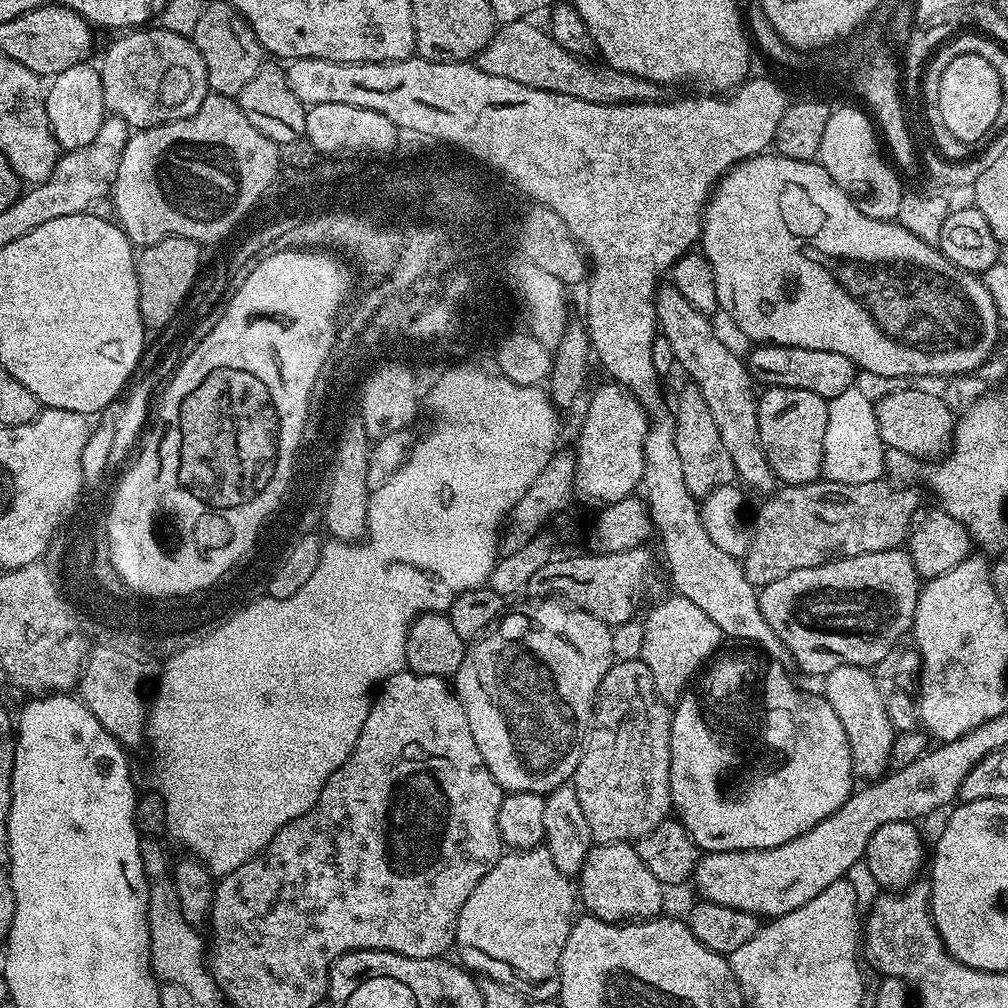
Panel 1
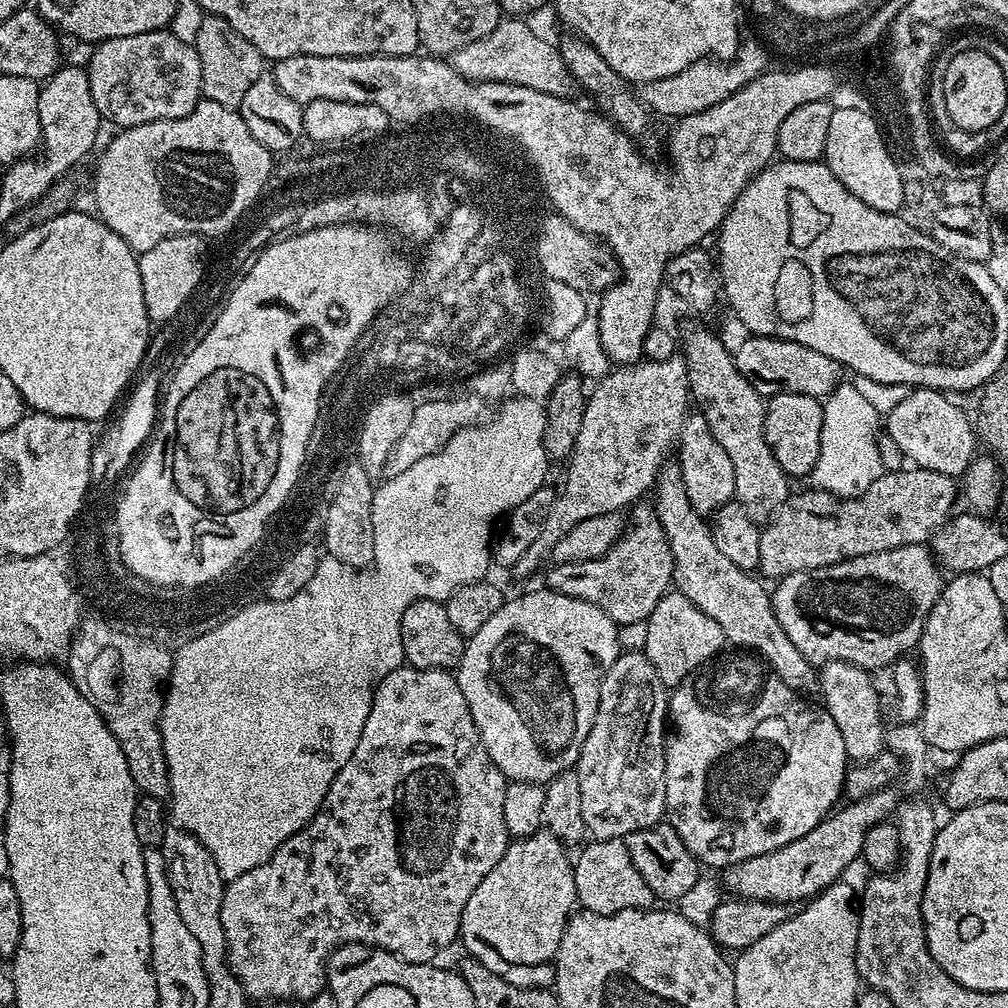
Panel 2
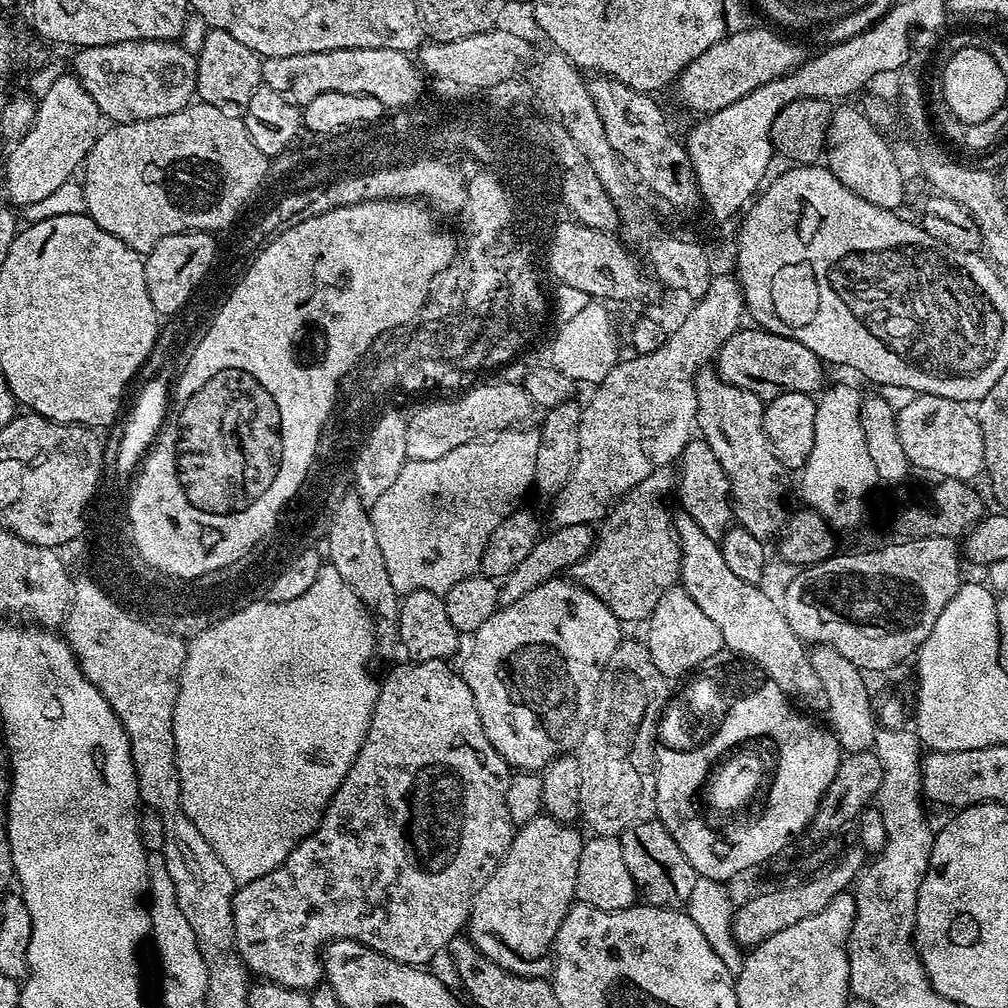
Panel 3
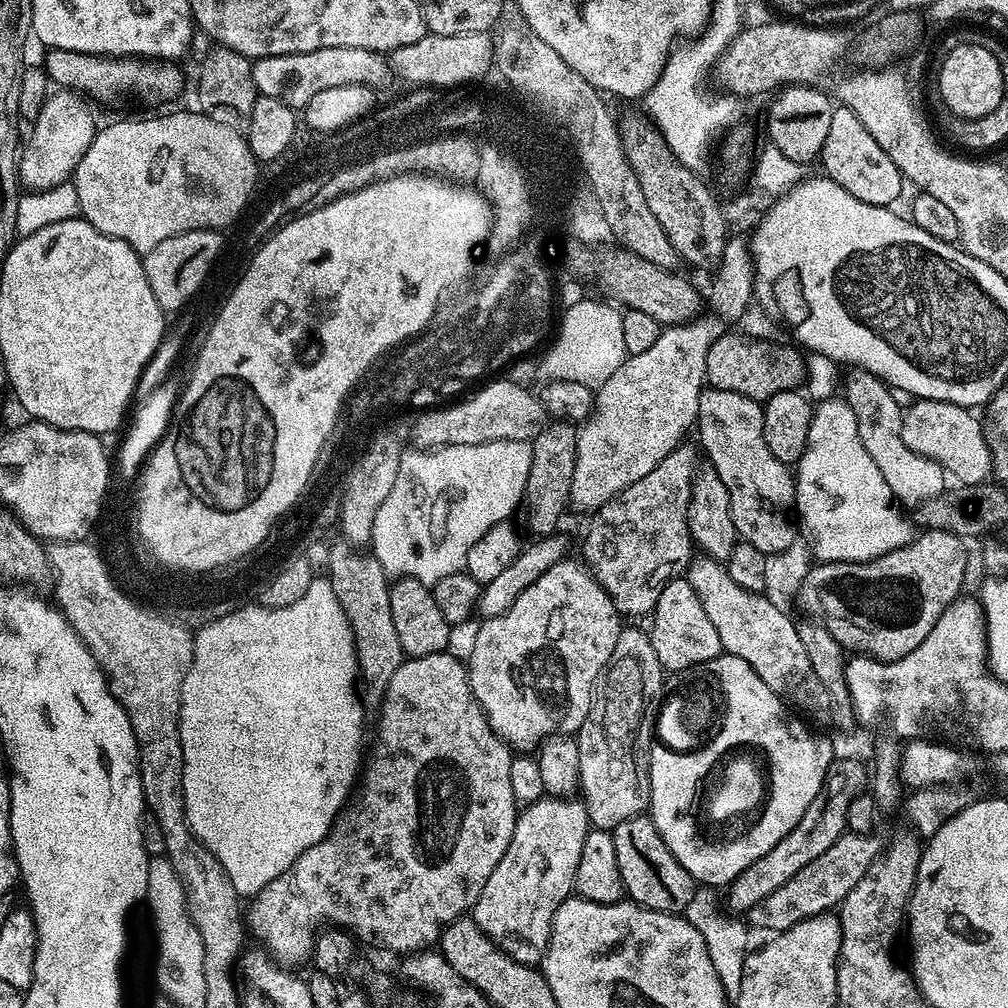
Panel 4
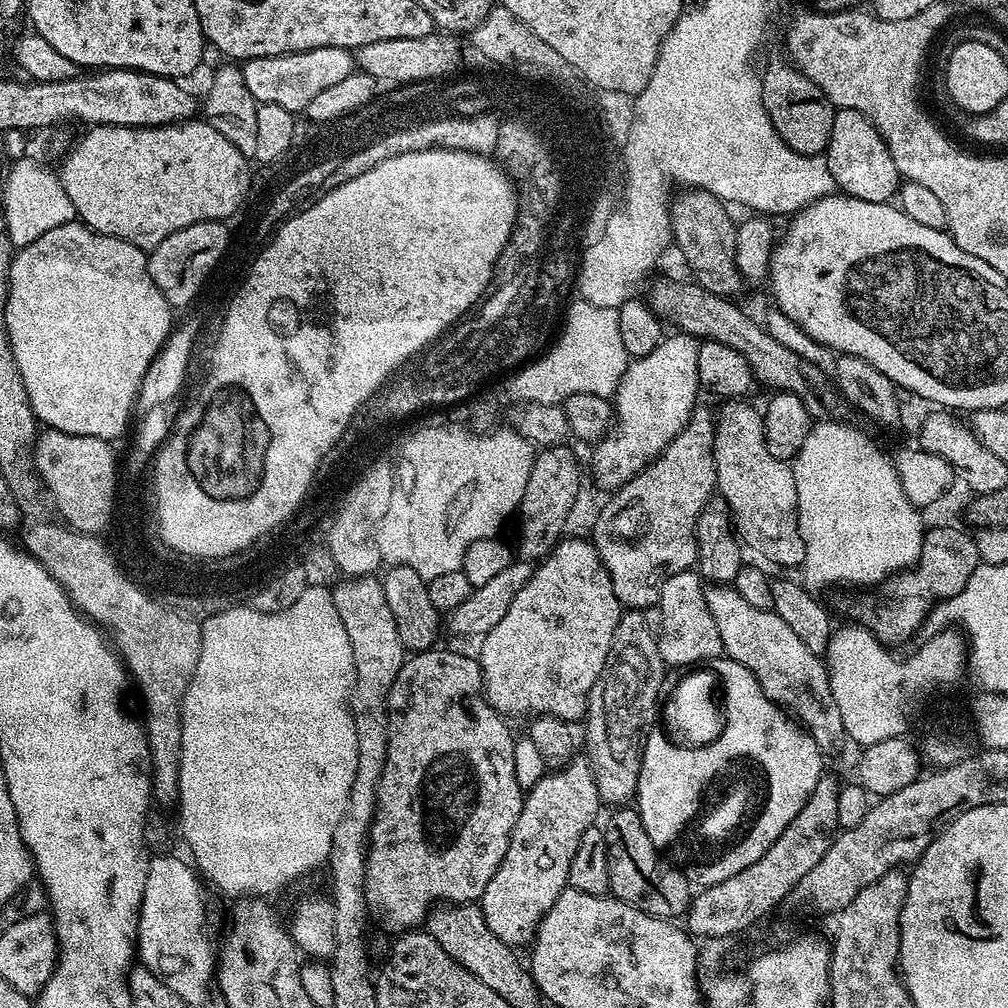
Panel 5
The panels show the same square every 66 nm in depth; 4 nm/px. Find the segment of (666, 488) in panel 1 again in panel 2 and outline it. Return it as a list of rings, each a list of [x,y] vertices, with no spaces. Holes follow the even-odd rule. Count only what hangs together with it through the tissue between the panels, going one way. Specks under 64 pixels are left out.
[[[665,462],[656,475],[654,485],[654,507],[658,522],[662,522],[662,530],[666,534],[666,542],[670,542],[670,554],[674,558],[672,583],[675,591],[681,592],[702,614],[714,618],[718,626],[722,626],[722,634],[729,645],[751,650],[761,657],[774,673],[775,679],[786,682],[794,691],[808,694],[818,684],[818,672],[814,665],[802,654],[798,654],[798,646],[786,638],[786,630],[778,626],[778,618],[772,609],[772,597],[769,589],[763,588],[753,573],[738,570],[734,562],[730,562],[714,546],[714,538],[709,521],[690,506],[690,498],[686,498],[686,486],[682,482],[679,463]]]

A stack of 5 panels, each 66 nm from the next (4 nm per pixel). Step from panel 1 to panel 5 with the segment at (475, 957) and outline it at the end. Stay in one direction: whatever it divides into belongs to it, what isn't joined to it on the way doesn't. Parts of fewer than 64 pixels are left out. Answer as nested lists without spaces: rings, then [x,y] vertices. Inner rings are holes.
[[[573,758],[557,770],[549,771],[533,788],[527,789],[524,805],[518,814],[518,822],[510,834],[510,846],[498,866],[494,870],[494,878],[486,885],[486,890],[478,901],[482,914],[486,918],[486,926],[502,938],[502,942],[512,945],[513,949],[531,945],[536,939],[536,930],[542,918],[554,906],[554,902],[568,887],[570,862],[574,862],[574,850],[578,850],[578,842],[582,842],[582,834],[597,823],[596,815],[602,809],[600,791],[592,773],[592,765],[584,758]]]

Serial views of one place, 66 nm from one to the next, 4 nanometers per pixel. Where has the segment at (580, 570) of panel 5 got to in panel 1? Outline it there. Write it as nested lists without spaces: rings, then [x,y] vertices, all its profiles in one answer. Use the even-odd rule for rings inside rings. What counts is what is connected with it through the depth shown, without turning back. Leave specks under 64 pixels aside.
[[[544,598],[533,604],[536,605],[534,605],[533,608],[529,610],[528,616],[524,612],[511,612],[511,610],[505,611],[503,615],[501,615],[500,619],[496,621],[491,631],[481,636],[479,640],[475,641],[475,643],[473,643],[471,647],[465,651],[464,657],[462,658],[462,666],[458,666],[458,670],[456,671],[454,677],[454,691],[456,693],[456,697],[460,699],[462,706],[466,710],[466,722],[470,722],[470,734],[474,734],[474,742],[478,742],[478,750],[482,754],[482,758],[486,762],[486,766],[490,770],[490,774],[494,774],[494,778],[500,783],[501,789],[503,789],[505,793],[539,792],[541,794],[547,794],[549,792],[553,792],[558,786],[569,783],[569,781],[575,777],[576,767],[578,766],[578,762],[584,754],[584,741],[588,739],[588,730],[592,727],[592,714],[596,711],[596,695],[600,689],[600,683],[602,682],[604,675],[606,675],[607,672],[611,670],[614,663],[614,657],[612,655],[613,629],[609,627],[609,625],[602,623],[598,618],[594,618],[594,614],[584,612],[580,608],[571,607],[555,598]]]

